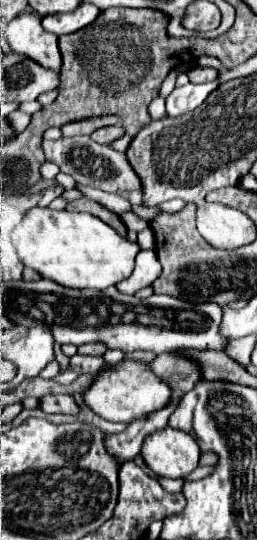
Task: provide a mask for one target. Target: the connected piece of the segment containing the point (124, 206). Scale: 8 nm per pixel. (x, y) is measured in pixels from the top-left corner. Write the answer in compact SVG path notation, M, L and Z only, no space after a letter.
M77 184L75 188L81 190L83 196L87 196L87 198L99 202L99 204L103 204L105 208L113 210L115 214L121 214L121 212L131 210L129 200L125 200L125 198L121 198L121 196L117 196L117 194L109 194L109 192L103 192L103 190L99 190L99 188L89 188L89 186L81 186L81 184Z

